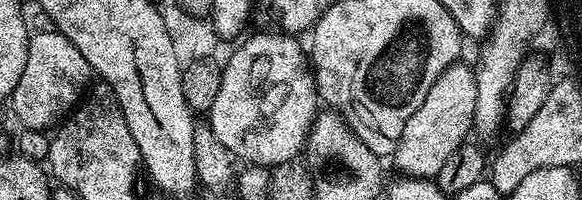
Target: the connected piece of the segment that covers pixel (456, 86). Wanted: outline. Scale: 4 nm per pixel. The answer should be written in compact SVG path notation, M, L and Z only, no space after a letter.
M456 62L450 64L429 86L429 94L425 94L425 102L417 110L413 110L413 118L405 122L405 130L401 130L401 138L397 150L393 153L393 161L400 173L424 178L438 177L441 166L453 150L460 148L473 132L474 110L477 105L477 82L475 69L469 63Z

